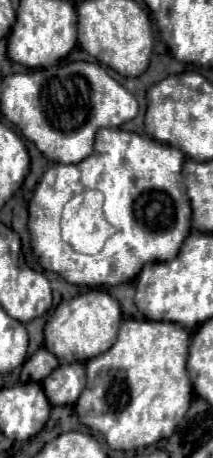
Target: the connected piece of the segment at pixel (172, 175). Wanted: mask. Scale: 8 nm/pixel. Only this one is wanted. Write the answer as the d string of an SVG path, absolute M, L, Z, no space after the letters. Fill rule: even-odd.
M102 128L96 132L96 148L94 152L78 162L78 164L54 164L48 168L38 182L30 204L28 204L28 232L30 232L30 244L36 262L62 276L70 284L76 286L116 286L122 282L134 280L144 264L150 262L168 262L174 260L180 244L190 232L190 202L184 192L184 180L182 180L182 164L184 154L178 148L172 148L168 144L160 144L148 136L140 136L136 132L124 132L124 130L112 130ZM86 190L100 190L104 192L104 216L106 220L118 230L114 236L108 238L108 244L100 248L100 252L76 252L64 238L62 238L62 212L68 200L76 194L82 194Z

